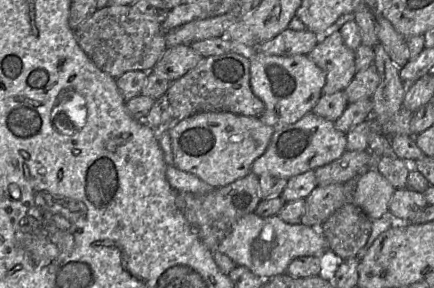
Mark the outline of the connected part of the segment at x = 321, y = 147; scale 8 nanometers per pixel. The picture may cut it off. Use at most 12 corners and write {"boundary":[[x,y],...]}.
{"boundary":[[309,112],[274,130],[251,173],[289,179],[340,158],[346,134]]}

